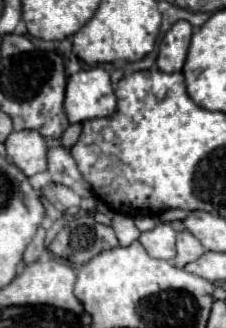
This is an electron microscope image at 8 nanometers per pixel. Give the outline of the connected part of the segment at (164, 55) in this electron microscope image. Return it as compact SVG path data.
M177 21L167 31L167 35L163 37L163 41L159 45L157 67L165 73L181 71L185 57L187 57L189 41L191 41L191 25L187 21Z

